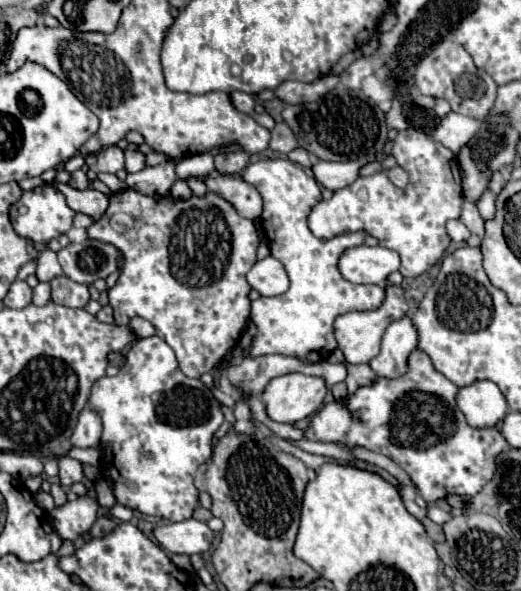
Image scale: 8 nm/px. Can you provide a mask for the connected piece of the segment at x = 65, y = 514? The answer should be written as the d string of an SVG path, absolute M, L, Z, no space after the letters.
M80 497L76 501L68 501L62 507L54 507L50 511L52 525L60 539L66 541L80 541L86 531L90 531L92 523L96 521L98 503L92 497Z

